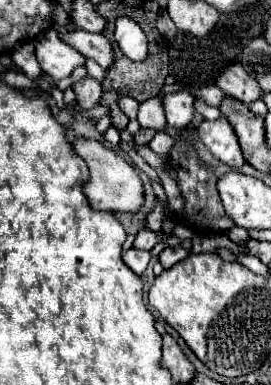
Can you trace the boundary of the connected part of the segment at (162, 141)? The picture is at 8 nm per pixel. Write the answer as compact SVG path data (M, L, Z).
M158 132L152 140L150 140L150 148L160 156L160 158L168 158L168 154L170 154L170 148L172 148L172 144L174 144L174 140L166 134L166 132Z

